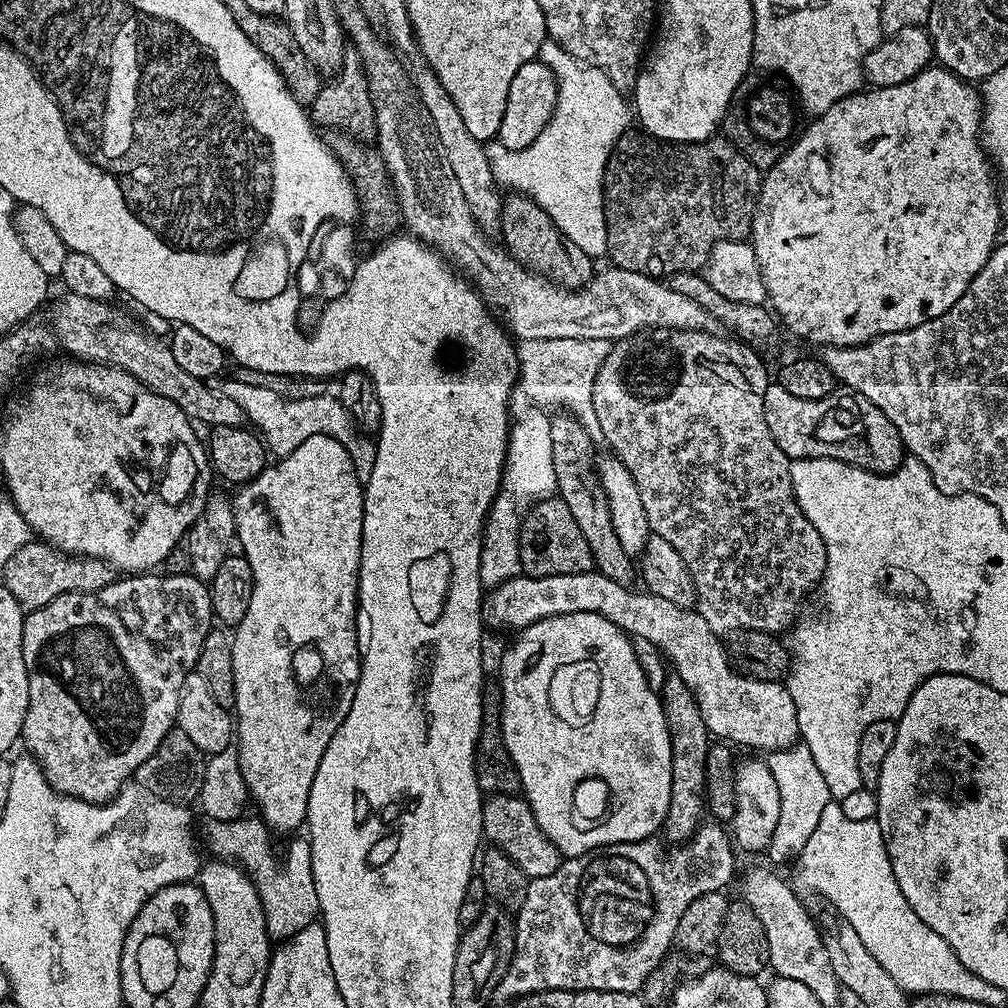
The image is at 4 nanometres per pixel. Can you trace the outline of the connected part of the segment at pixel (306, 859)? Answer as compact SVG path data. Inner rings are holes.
M245 814L240 817L238 820L234 821L214 821L205 819L204 823L204 840L202 836L202 844L209 848L212 851L211 855L215 857L217 860L226 860L229 862L235 862L243 868L244 873L247 874L248 877L254 882L254 886L258 890L258 894L260 895L260 901L262 902L262 910L266 914L266 927L268 928L269 937L273 941L283 942L285 940L289 940L291 936L294 934L298 934L298 930L302 930L306 926L310 926L317 919L318 913L320 911L320 907L318 906L318 890L314 890L314 870L312 869L312 841L308 839L307 835L300 834L295 837L296 841L293 842L292 845L288 848L288 861L285 864L279 864L276 861L276 856L272 853L272 844L268 841L268 836L270 837L270 829L267 824L264 823L263 819L259 815L253 814Z

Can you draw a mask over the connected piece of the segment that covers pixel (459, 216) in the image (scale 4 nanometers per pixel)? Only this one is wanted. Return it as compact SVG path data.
M359 7L345 11L342 21L351 47L364 63L374 102L375 143L386 162L402 224L417 240L436 249L454 265L517 341L602 338L615 342L654 328L709 327L710 317L698 302L682 298L682 294L654 276L608 266L605 272L597 271L590 283L573 290L521 266L507 248L497 241L496 245L493 237L477 224L466 194L462 194L462 186L458 186L458 178L454 178L454 170L450 170L450 162L442 154L442 142L438 142L430 110L422 106L401 57L381 39Z

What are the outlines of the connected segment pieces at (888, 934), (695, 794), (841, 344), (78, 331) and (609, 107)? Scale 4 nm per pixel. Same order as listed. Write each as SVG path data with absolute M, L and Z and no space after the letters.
M839 803L828 804L802 854L796 857L795 868L795 887L817 892L822 899L829 900L836 907L833 908L835 915L848 923L858 938L862 938L862 946L874 954L874 962L898 982L905 994L957 996L986 1006L1006 1000L1006 993L1001 988L982 982L978 974L966 970L966 966L958 962L958 954L950 950L946 938L938 938L938 934L934 934L934 930L910 910L910 902L906 902L902 890L898 890L882 842L882 830L875 819L853 822L842 814Z
M679 674L669 675L665 680L663 688L658 692L660 703L664 705L664 717L666 718L666 726L670 734L670 746L672 747L672 785L670 786L670 806L668 813L664 819L663 835L668 835L672 842L683 842L692 839L693 833L701 823L702 809L705 807L705 790L704 775L706 774L706 754L710 743L710 733L706 722L702 718L702 714L698 710L698 702L694 698L694 694L690 690L690 686L686 686L686 682Z
M929 66L922 69L919 74L906 82L898 82L894 86L886 86L885 88L872 86L867 89L869 92L867 92L867 90L855 92L853 96L847 96L838 102L834 102L834 106L830 106L830 110L826 110L821 116L815 117L815 119L811 121L812 125L810 125L805 132L803 129L803 131L793 139L788 151L780 157L780 161L778 161L774 167L767 169L767 171L763 173L760 186L760 197L756 203L756 217L752 220L750 243L754 250L754 254L758 258L758 266L762 270L762 278L766 282L766 290L768 291L767 303L770 305L771 311L775 313L779 323L783 325L783 327L785 324L794 335L801 336L802 339L809 340L812 344L831 346L833 348L853 348L855 344L865 344L874 338L885 336L891 332L905 332L911 328L922 326L926 322L930 322L942 314L946 314L946 310L950 310L950 306L954 306L954 302L958 302L958 298L962 298L962 294L966 294L970 282L974 282L974 278L982 270L982 266L986 266L990 254L995 250L997 245L996 239L1000 233L1000 226L1002 223L998 180L994 175L993 161L990 159L989 153L984 150L982 133L980 131L982 96L977 89L975 92L972 88L975 87L973 87L969 81L961 80L955 72L950 72L943 66Z
M68 292L56 304L50 315L50 323L56 334L56 341L61 349L65 348L69 357L83 360L90 364L108 364L112 368L121 368L142 382L154 394L170 398L197 425L208 424L209 429L218 426L245 427L246 414L234 398L226 398L211 383L194 378L178 366L172 353L172 345L167 339L159 340L151 336L144 328L139 328L126 313L118 308L111 308L111 303L102 300L82 298Z
M546 38L542 42L538 59L546 66L550 66L550 70L556 76L556 85L558 86L558 98L556 99L556 105L554 106L554 114L550 118L546 130L542 130L542 134L538 134L538 138L534 138L534 142L530 142L530 146L526 146L522 150L510 150L506 146L502 146L500 139L493 138L484 144L486 158L490 162L497 185L503 186L505 189L508 187L508 190L511 190L513 193L529 196L534 202L538 202L538 206L542 206L542 210L546 210L546 214L550 214L550 218L556 223L558 230L562 230L562 234L566 234L566 238L570 238L570 242L574 242L574 246L582 246L582 250L588 256L593 258L599 258L599 256L602 256L602 258L607 257L608 235L606 234L606 222L604 221L604 171L606 170L606 162L610 158L610 154L614 150L618 138L629 131L629 101L628 104L624 101L627 100L625 93L616 89L614 82L605 74L605 72L598 70L594 66L590 66L586 62L582 62L578 58L574 58L574 54L570 54L570 50L566 50L558 42L554 42L550 38Z

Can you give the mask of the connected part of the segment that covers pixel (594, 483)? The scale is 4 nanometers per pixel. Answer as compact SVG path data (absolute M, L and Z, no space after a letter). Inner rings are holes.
M571 414L552 416L550 438L554 442L556 491L559 499L564 500L566 506L570 506L570 514L574 514L574 522L578 522L578 530L582 530L582 538L586 538L586 546L590 546L595 571L606 574L606 578L611 578L619 584L635 585L638 580L637 565L633 556L622 550L618 542L618 534L614 534L614 522L610 522L610 502L600 481L597 445Z

